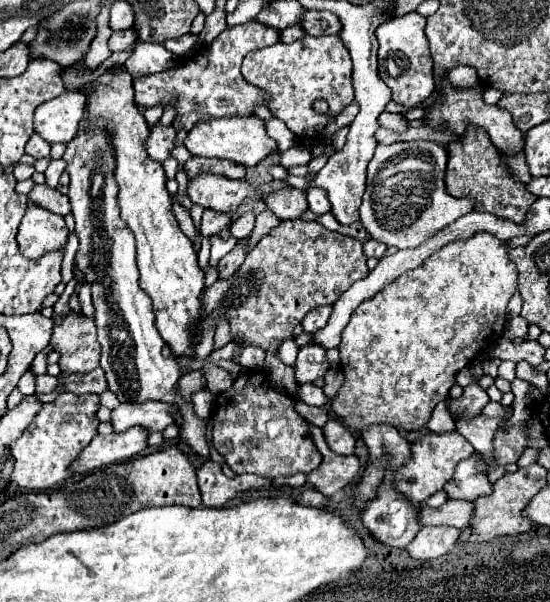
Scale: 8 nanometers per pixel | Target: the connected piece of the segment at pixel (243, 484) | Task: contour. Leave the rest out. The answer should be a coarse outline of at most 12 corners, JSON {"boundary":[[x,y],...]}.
{"boundary":[[202,463],[202,505],[220,509],[242,491],[268,487],[258,475],[228,479],[218,463]]}

